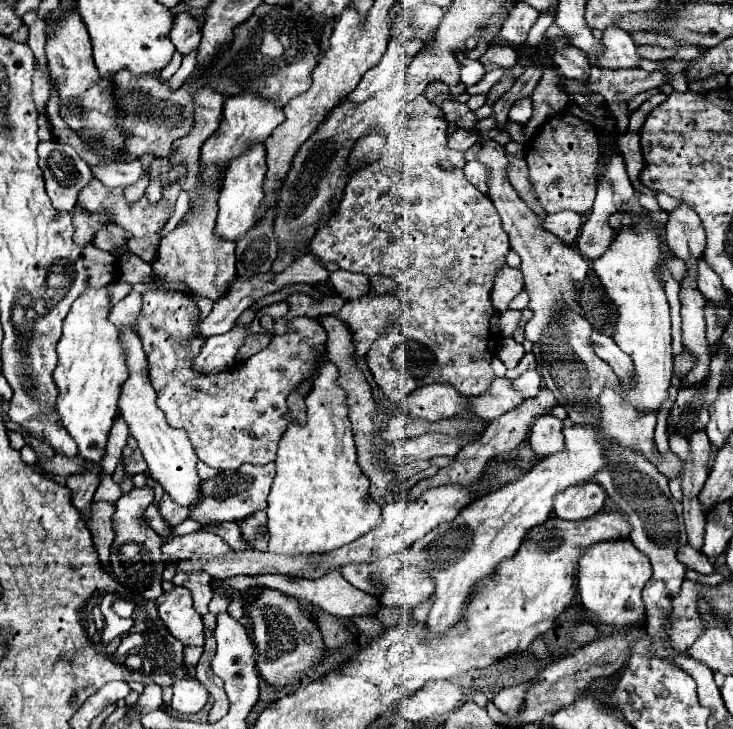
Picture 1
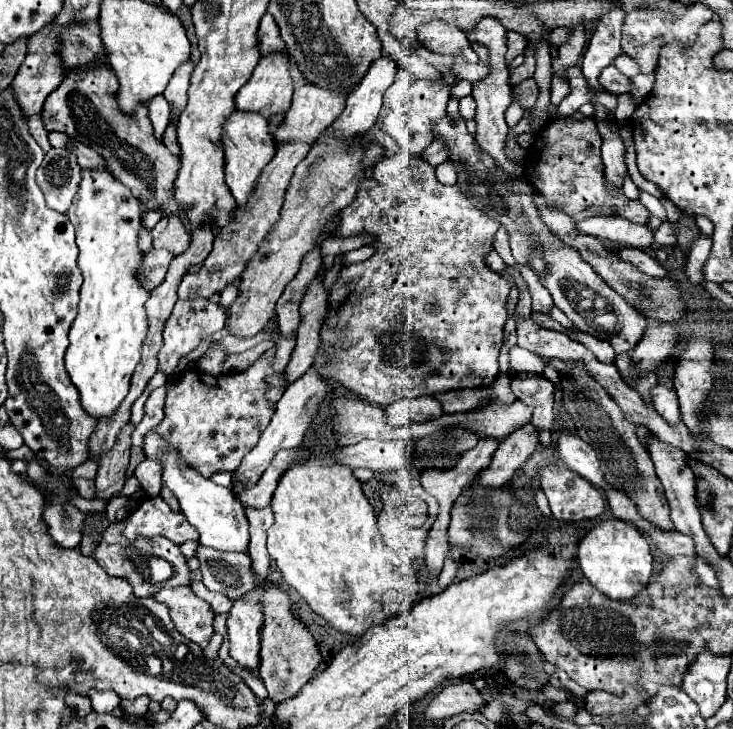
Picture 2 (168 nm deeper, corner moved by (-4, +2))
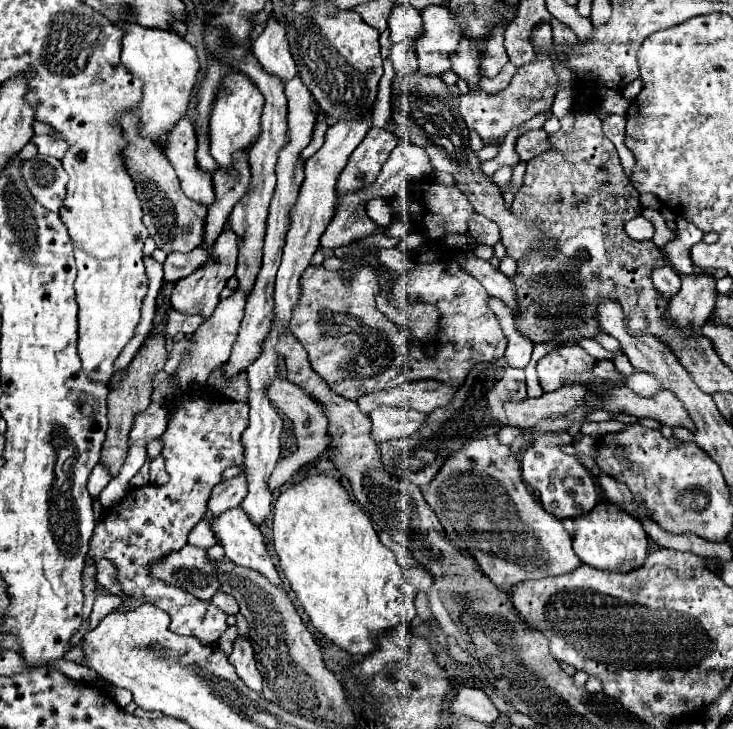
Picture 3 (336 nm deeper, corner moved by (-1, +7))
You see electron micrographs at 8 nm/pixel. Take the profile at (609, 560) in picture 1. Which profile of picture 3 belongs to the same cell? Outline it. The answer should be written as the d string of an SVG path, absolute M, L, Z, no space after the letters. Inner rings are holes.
M597 504L591 512L575 518L575 534L573 534L573 550L583 560L583 564L589 564L593 568L613 570L613 572L627 572L633 568L639 568L643 560L649 554L647 534L639 520L635 520L631 514L615 508L613 504Z

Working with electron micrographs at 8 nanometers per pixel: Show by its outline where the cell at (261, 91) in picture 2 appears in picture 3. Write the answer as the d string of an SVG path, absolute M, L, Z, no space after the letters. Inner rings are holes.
M269 14L261 36L251 42L251 50L261 62L263 70L271 72L273 76L279 76L281 80L287 82L297 74L295 60L289 52L285 28L273 14Z

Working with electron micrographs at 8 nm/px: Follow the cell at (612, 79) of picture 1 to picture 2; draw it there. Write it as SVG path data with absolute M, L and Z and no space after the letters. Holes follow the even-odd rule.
M616 65L606 67L606 69L600 73L598 81L600 81L600 85L602 85L606 91L616 93L616 95L620 95L620 93L628 93L628 91L632 89L632 79L626 77L624 73L620 73Z

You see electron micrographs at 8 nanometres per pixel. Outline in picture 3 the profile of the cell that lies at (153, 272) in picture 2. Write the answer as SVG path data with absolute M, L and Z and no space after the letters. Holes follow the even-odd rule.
M213 246L209 248L195 248L195 252L183 254L183 252L171 252L163 264L167 282L177 282L189 274L193 274L197 268L205 266L213 258Z

